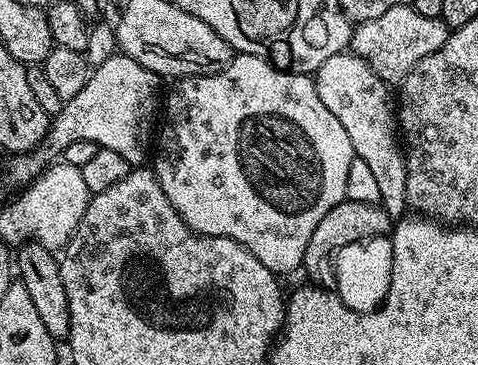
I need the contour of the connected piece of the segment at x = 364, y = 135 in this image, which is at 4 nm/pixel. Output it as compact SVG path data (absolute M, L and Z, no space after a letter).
M342 52L323 60L315 81L319 100L327 104L331 116L343 124L353 145L355 157L371 168L379 187L379 203L385 210L398 212L407 206L407 168L399 123L395 117L395 102L389 99L390 87L363 59L352 52Z

